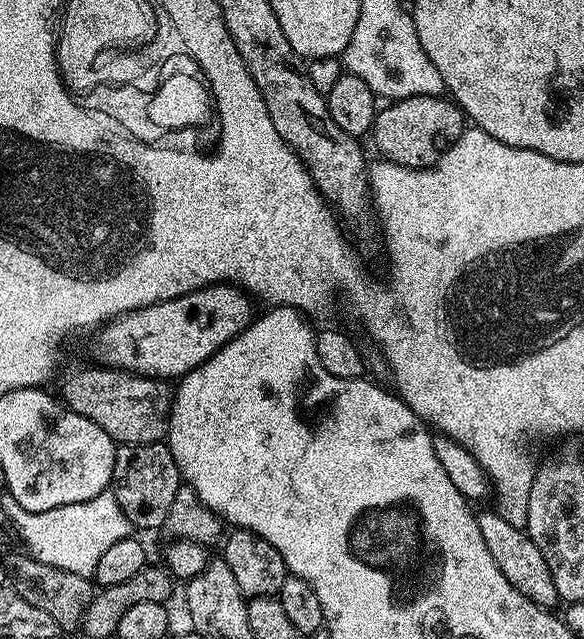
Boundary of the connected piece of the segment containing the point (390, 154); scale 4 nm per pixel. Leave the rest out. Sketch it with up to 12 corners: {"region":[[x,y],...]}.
{"region":[[445,95],[379,107],[378,156],[430,168],[468,120]]}

